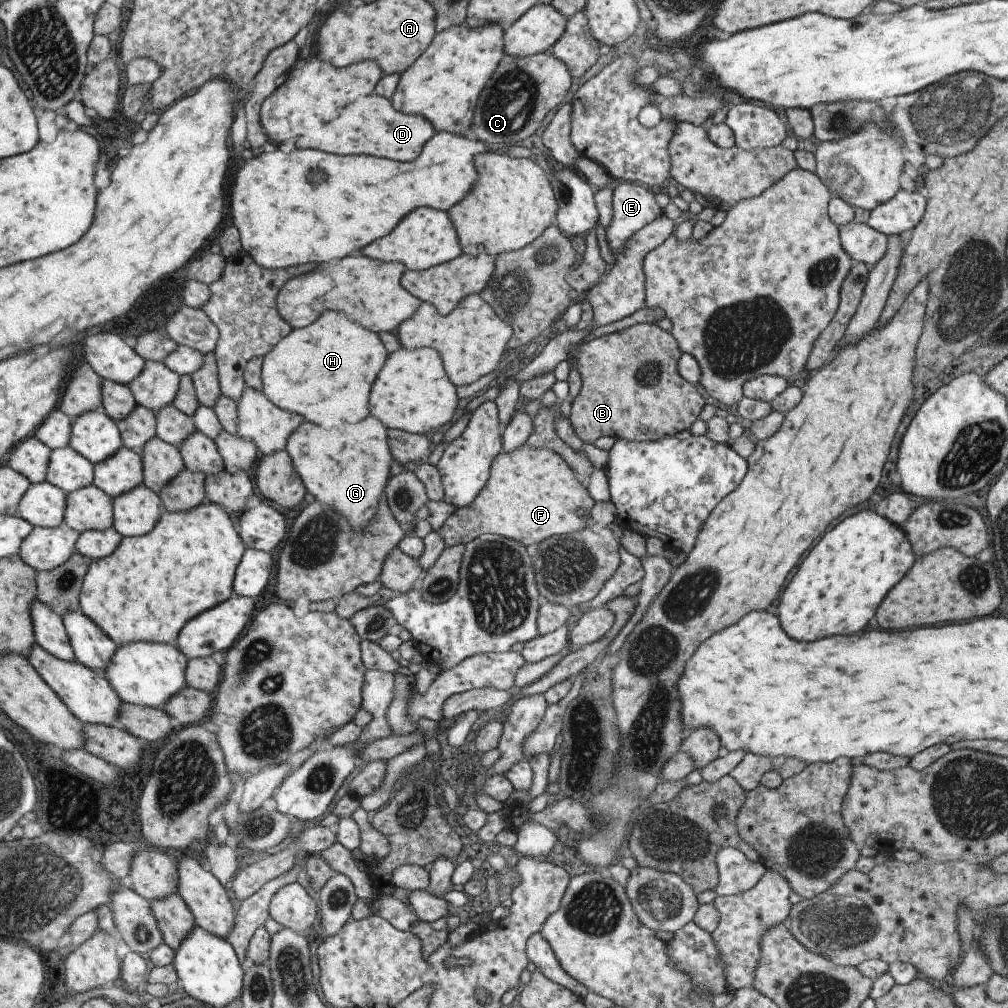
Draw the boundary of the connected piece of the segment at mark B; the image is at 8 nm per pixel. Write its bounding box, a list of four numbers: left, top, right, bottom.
[565,324,705,444]

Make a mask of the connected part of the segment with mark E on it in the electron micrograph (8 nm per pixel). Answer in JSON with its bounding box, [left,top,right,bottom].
[605,182,663,252]

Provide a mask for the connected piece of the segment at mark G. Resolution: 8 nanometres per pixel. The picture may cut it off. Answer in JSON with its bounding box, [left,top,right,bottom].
[284,416,393,532]

